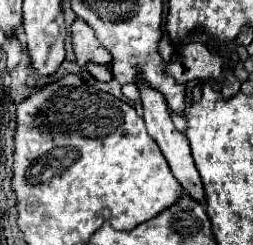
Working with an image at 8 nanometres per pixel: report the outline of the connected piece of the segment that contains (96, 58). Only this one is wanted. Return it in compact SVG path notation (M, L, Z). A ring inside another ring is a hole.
M76 19L72 23L72 49L80 67L84 67L88 61L102 65L108 65L112 61L106 47L94 37L94 29L82 19Z

